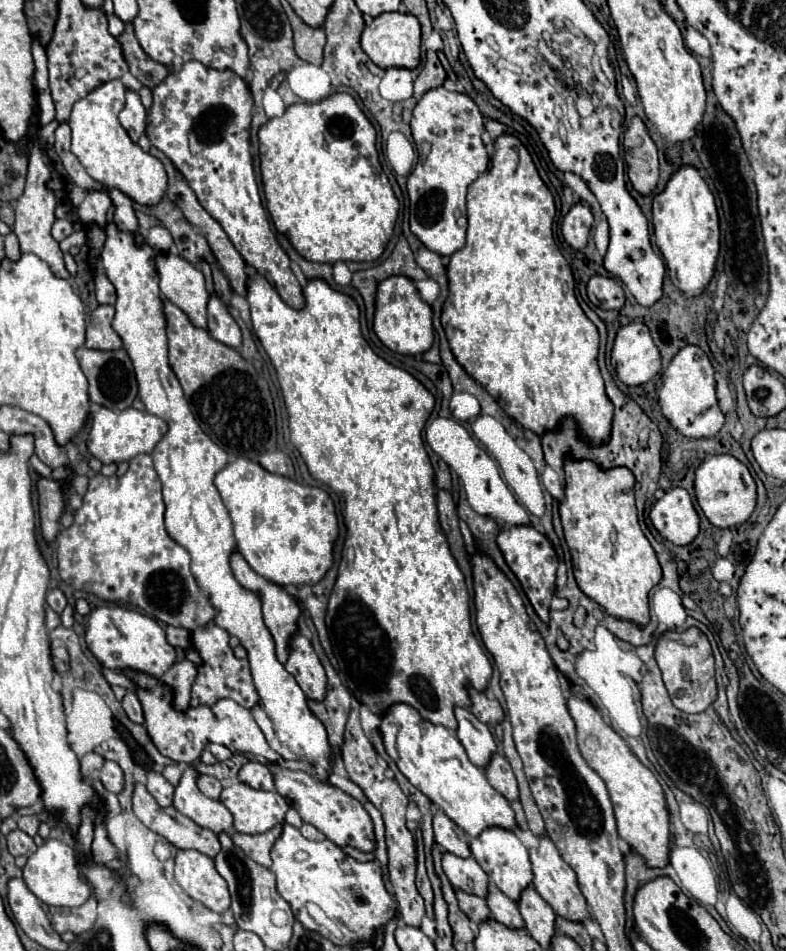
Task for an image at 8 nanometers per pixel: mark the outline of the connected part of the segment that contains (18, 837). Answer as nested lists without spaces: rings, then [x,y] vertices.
[[[15,829],[15,831],[11,831],[11,833],[7,835],[7,849],[9,849],[9,853],[15,855],[15,857],[17,857],[17,855],[29,857],[31,853],[35,853],[37,845],[33,843],[33,839],[31,839],[27,833]]]

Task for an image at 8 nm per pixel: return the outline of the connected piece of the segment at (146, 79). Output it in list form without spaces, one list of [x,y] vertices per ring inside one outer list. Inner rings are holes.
[[[125,23],[123,33],[117,37],[117,41],[123,45],[123,57],[129,65],[129,71],[141,81],[143,87],[149,87],[151,91],[155,89],[155,85],[159,85],[159,81],[163,81],[163,77],[167,77],[169,69],[157,61],[153,61],[151,57],[147,57],[147,53],[143,53],[137,37],[135,37],[135,29],[133,23]]]

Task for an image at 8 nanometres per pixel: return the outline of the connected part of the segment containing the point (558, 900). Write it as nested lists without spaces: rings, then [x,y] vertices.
[[[541,837],[539,839],[539,847],[529,851],[531,863],[533,863],[533,887],[535,891],[553,907],[553,911],[573,923],[583,923],[585,919],[589,919],[589,909],[587,909],[587,901],[579,891],[579,883],[575,877],[575,871],[563,861],[563,857],[559,855],[559,851],[555,849],[555,845],[551,843],[549,837]]]

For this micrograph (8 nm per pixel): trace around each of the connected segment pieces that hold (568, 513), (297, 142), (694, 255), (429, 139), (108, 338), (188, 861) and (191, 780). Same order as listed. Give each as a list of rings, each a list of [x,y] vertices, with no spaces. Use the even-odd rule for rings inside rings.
[[[567,459],[565,493],[559,515],[579,589],[613,617],[645,625],[649,621],[647,595],[651,587],[661,581],[661,567],[651,543],[639,527],[633,485],[635,475],[631,469],[615,467],[605,471],[593,461]]]
[[[333,93],[317,103],[295,103],[281,117],[259,127],[261,179],[273,225],[307,261],[373,261],[393,235],[399,201],[391,189],[375,147],[375,127],[349,93]]]
[[[681,165],[671,175],[665,189],[655,195],[653,225],[655,225],[655,243],[661,251],[661,255],[665,257],[669,279],[685,295],[699,295],[707,287],[707,283],[711,281],[713,271],[715,271],[715,261],[719,255],[719,217],[717,217],[717,209],[715,209],[715,197],[693,165]]]
[[[445,87],[427,91],[413,109],[411,133],[417,145],[419,163],[407,177],[411,201],[409,223],[417,239],[439,255],[453,255],[465,245],[467,185],[489,165],[489,155],[481,141],[483,129],[483,117],[473,99],[457,91],[447,91]]]
[[[99,305],[87,323],[87,341],[85,347],[99,349],[99,351],[111,351],[119,349],[123,343],[119,335],[113,331],[111,321],[115,317],[115,309],[111,305]]]
[[[177,851],[175,855],[175,879],[181,889],[195,901],[203,903],[215,913],[229,909],[229,891],[225,879],[217,873],[211,857],[199,851]]]
[[[189,765],[175,787],[175,797],[173,797],[173,807],[187,815],[191,821],[195,821],[199,827],[211,829],[213,833],[227,833],[233,829],[231,825],[231,813],[223,809],[221,801],[213,801],[205,797],[199,787],[195,785],[197,771]]]

